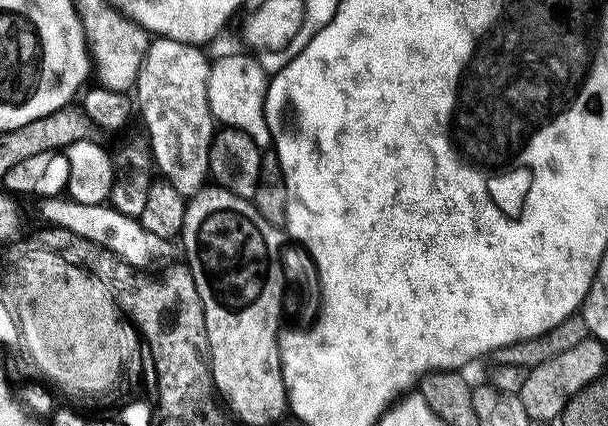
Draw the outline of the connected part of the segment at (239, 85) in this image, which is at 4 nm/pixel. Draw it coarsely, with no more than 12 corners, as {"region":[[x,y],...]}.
{"region":[[256,58],[213,59],[214,120],[270,146],[267,76]]}

